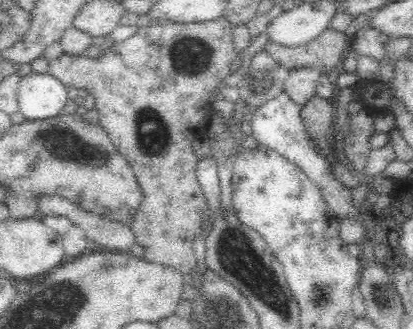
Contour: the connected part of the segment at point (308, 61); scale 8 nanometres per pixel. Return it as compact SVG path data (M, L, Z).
M330 27L317 38L304 45L287 46L274 40L268 40L263 50L279 63L290 69L311 67L325 74L342 64L341 55L348 44L348 36Z

